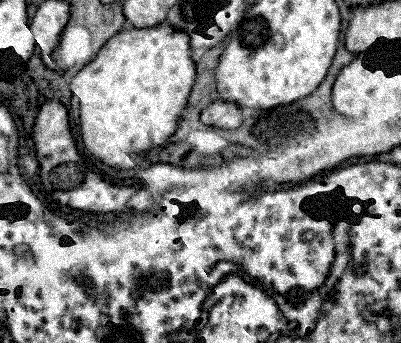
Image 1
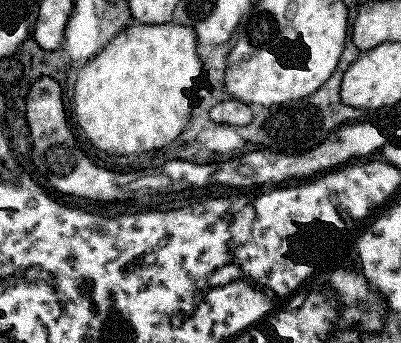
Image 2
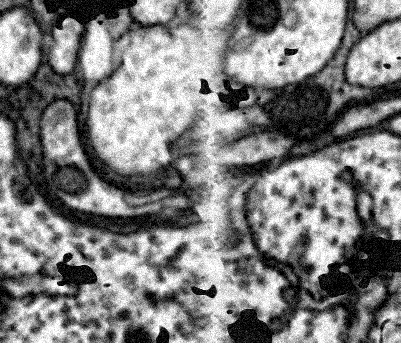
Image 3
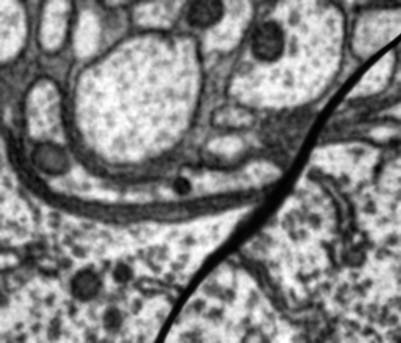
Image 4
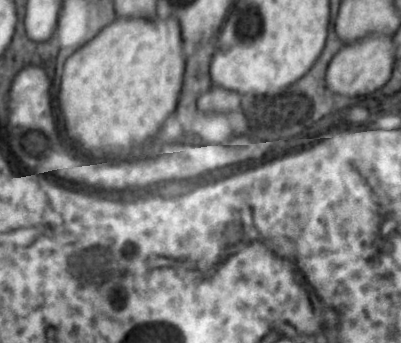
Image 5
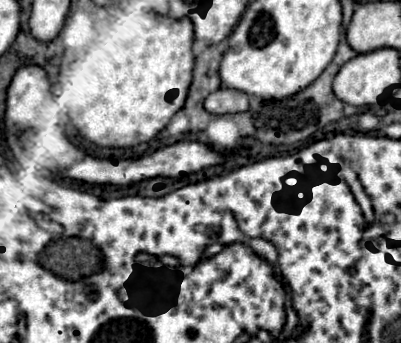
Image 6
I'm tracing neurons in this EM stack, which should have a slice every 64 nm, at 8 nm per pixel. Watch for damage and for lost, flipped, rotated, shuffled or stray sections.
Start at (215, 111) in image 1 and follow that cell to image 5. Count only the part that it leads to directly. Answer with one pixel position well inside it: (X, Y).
(219, 99)

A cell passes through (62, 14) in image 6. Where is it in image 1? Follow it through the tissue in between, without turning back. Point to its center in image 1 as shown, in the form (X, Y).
(46, 29)

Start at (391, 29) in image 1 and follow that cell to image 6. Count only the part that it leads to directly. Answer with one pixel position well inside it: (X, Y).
(377, 25)

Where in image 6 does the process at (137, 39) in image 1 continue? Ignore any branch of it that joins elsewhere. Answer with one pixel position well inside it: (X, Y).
(124, 85)

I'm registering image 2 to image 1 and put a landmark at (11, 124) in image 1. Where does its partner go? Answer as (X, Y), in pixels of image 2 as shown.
(6, 102)

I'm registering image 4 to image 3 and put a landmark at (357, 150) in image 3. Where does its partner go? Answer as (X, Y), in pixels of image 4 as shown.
(330, 156)

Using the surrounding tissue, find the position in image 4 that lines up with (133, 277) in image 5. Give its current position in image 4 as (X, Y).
(126, 300)

